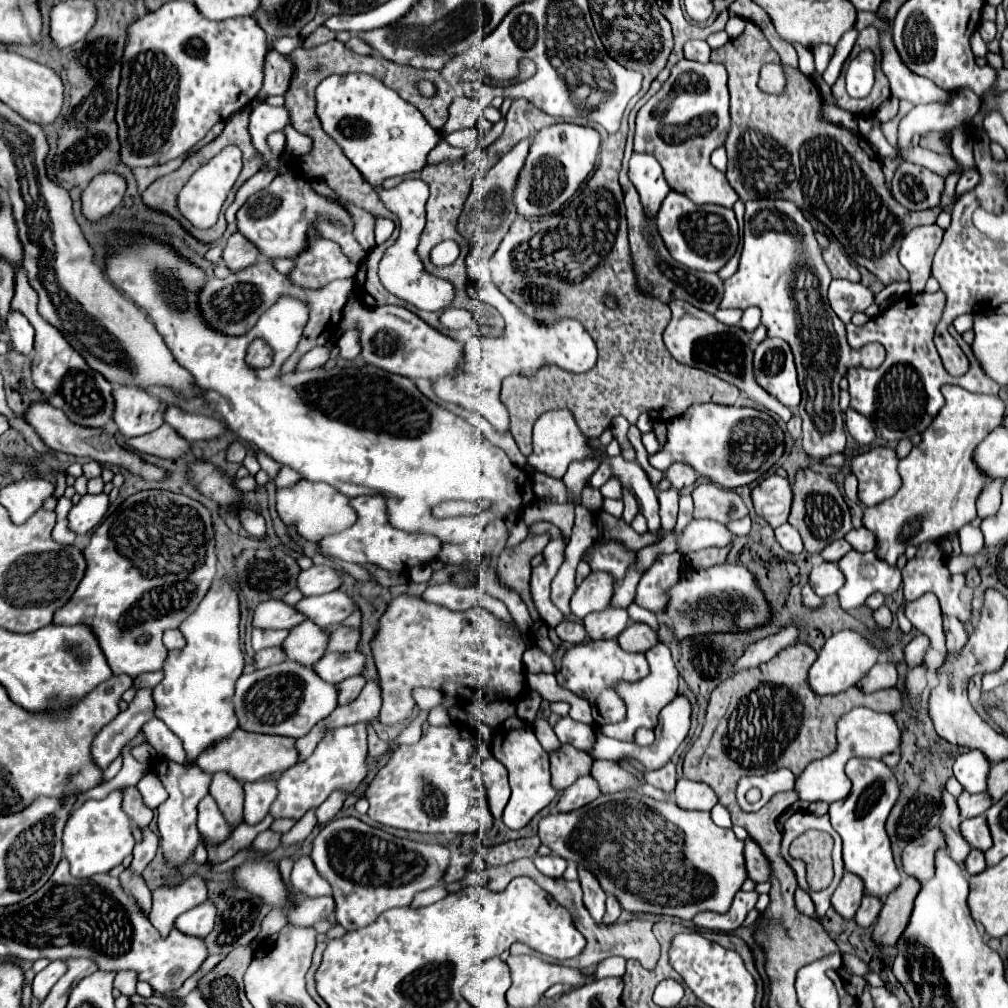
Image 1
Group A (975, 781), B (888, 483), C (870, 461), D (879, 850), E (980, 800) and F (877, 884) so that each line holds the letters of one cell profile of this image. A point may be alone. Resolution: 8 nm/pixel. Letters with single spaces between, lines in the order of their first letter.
A
B C
D F
E

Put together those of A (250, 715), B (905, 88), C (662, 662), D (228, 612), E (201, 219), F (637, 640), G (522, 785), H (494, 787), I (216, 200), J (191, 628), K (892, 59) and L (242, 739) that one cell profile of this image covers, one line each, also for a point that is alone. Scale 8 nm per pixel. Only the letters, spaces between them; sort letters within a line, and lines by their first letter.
A
B K
C
D J
E I
F
G
H
L

